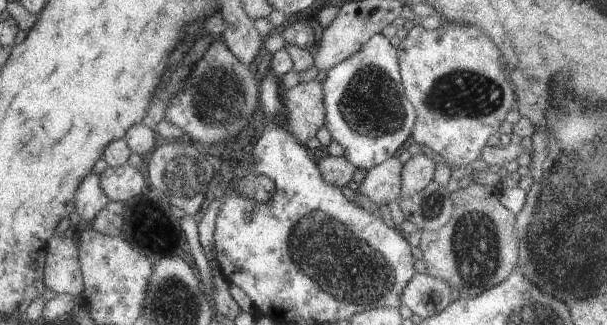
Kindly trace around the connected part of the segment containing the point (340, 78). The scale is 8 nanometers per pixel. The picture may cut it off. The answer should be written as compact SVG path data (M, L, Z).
M382 33L374 34L353 56L330 68L321 84L324 92L324 125L332 140L343 147L343 155L354 167L368 171L397 155L408 145L417 115L413 105L404 96L398 50Z

